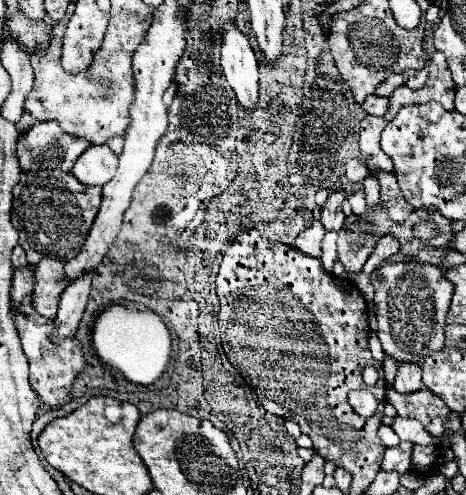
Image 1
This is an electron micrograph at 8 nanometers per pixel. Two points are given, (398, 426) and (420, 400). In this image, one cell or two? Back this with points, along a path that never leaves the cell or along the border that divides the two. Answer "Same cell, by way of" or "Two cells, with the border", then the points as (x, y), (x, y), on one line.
Two cells, with the border (397, 416), (420, 421), (434, 438), (442, 438)

